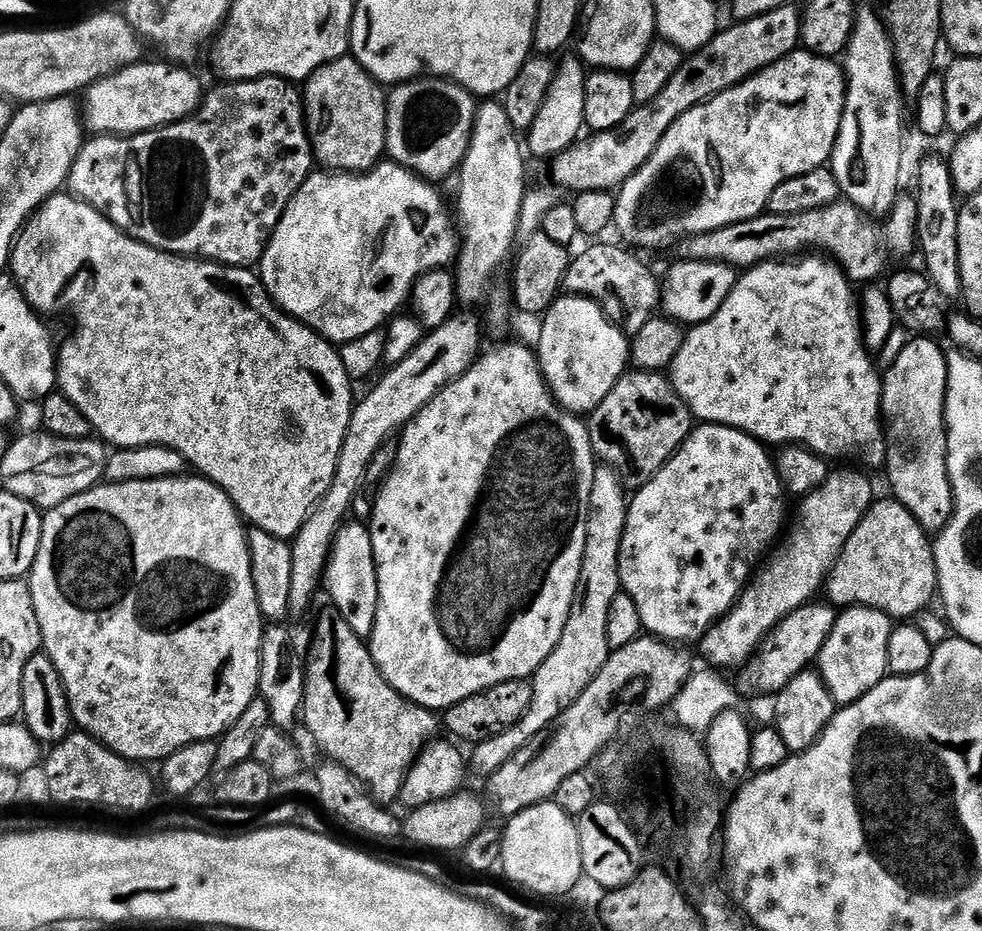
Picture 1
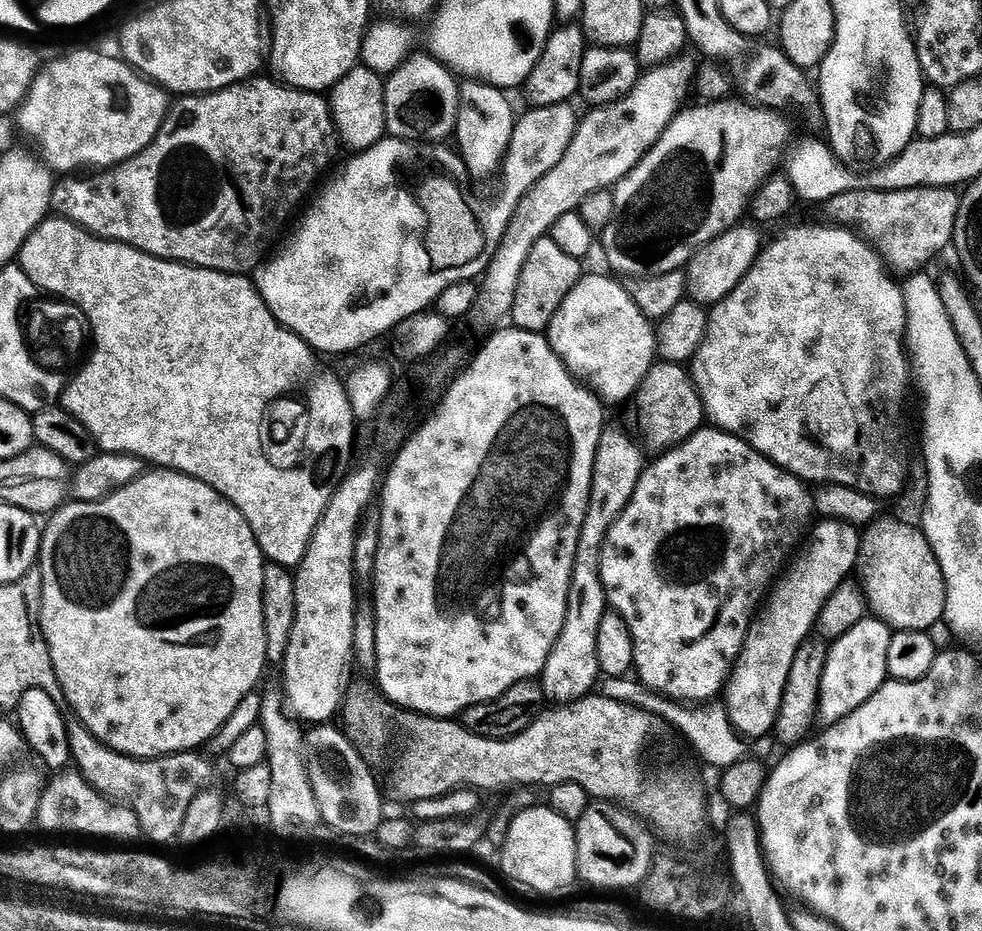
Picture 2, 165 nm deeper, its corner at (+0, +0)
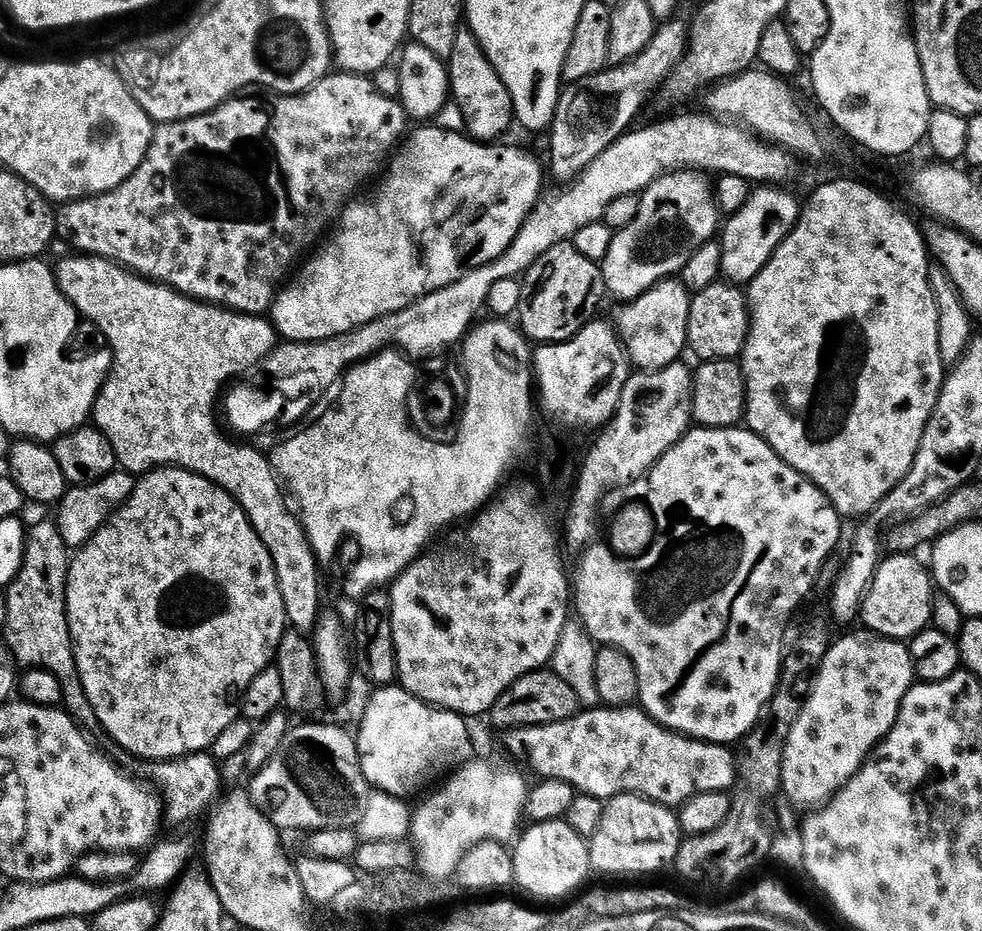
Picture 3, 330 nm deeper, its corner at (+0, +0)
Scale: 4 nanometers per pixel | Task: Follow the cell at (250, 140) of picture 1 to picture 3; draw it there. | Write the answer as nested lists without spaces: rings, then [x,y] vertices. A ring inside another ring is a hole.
[[[336,70],[324,76],[312,88],[299,92],[297,96],[268,94],[265,95],[268,97],[263,100],[260,96],[252,96],[256,94],[244,94],[220,104],[213,112],[208,112],[205,116],[195,116],[193,120],[179,120],[173,124],[159,125],[152,136],[148,153],[136,168],[136,172],[126,178],[116,189],[65,203],[59,209],[61,212],[57,211],[54,216],[55,235],[59,239],[61,236],[77,253],[110,260],[122,268],[127,268],[129,272],[144,277],[145,280],[151,280],[154,284],[165,284],[168,288],[173,288],[175,292],[189,296],[192,300],[218,308],[227,308],[230,312],[267,313],[271,309],[273,300],[276,299],[282,281],[289,275],[288,267],[291,266],[292,260],[299,258],[300,248],[311,249],[333,227],[334,221],[344,211],[349,201],[359,193],[356,191],[376,171],[379,173],[389,163],[394,149],[405,135],[406,113],[399,99],[392,97],[391,100],[390,97],[383,96],[368,80],[371,79],[364,74]],[[275,240],[288,240],[289,257],[279,256],[278,253],[268,249]]]

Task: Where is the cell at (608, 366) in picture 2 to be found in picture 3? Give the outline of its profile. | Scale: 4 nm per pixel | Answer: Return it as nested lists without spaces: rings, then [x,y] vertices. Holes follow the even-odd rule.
[[[673,278],[659,280],[655,286],[648,288],[636,300],[621,303],[620,313],[614,319],[614,328],[620,337],[621,345],[627,359],[633,360],[640,370],[666,368],[677,363],[685,355],[688,335],[688,302],[690,292],[679,280]]]

